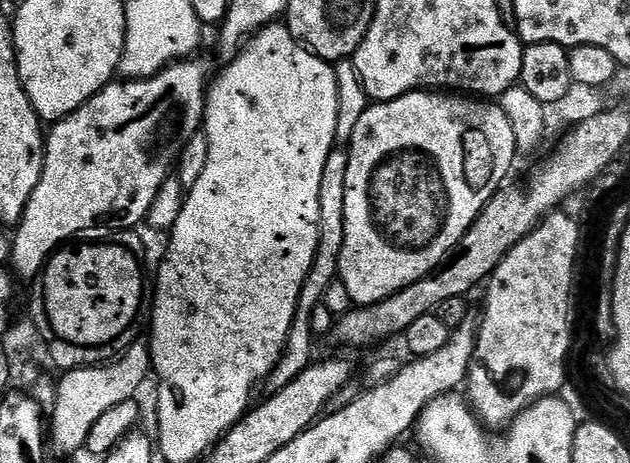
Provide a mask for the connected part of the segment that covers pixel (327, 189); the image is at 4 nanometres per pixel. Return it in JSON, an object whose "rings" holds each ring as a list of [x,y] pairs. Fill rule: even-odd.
{"rings":[[[334,148],[327,159],[327,167],[323,167],[323,180],[319,183],[319,243],[315,251],[315,259],[311,263],[311,271],[307,271],[307,279],[303,279],[303,287],[299,291],[299,299],[295,307],[295,319],[291,323],[291,331],[287,331],[285,353],[279,363],[273,368],[270,377],[266,377],[263,385],[269,391],[285,389],[309,365],[314,364],[313,344],[315,338],[312,333],[312,311],[325,299],[327,287],[336,282],[341,267],[341,252],[345,238],[345,200],[347,199],[347,163],[348,152],[344,148]]]}

